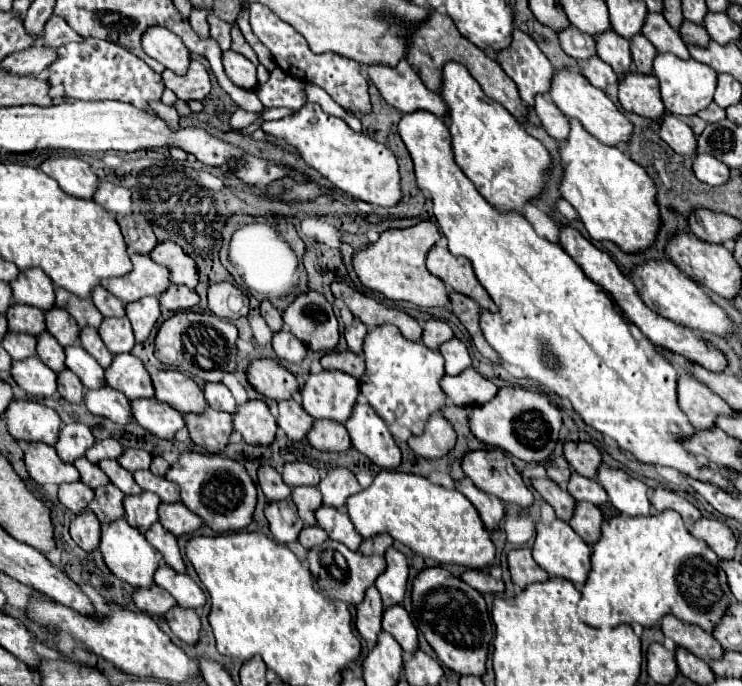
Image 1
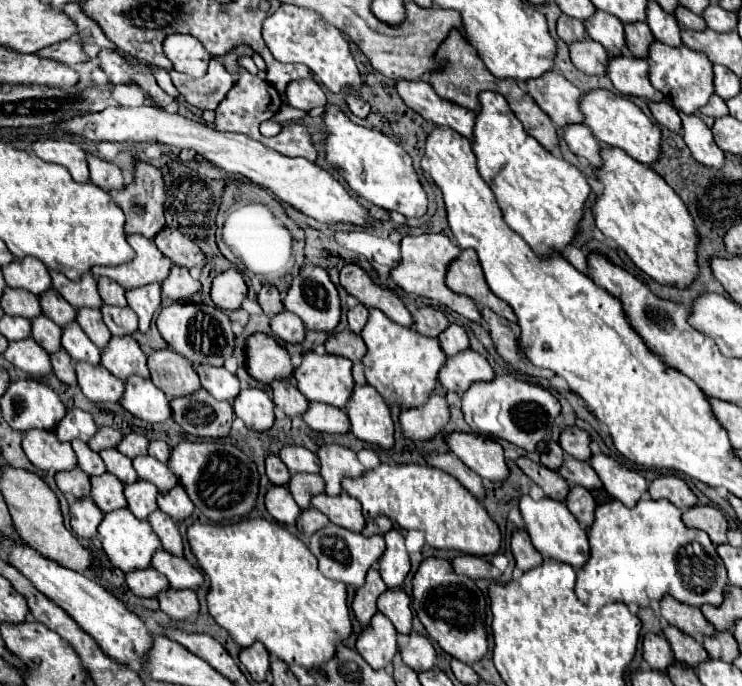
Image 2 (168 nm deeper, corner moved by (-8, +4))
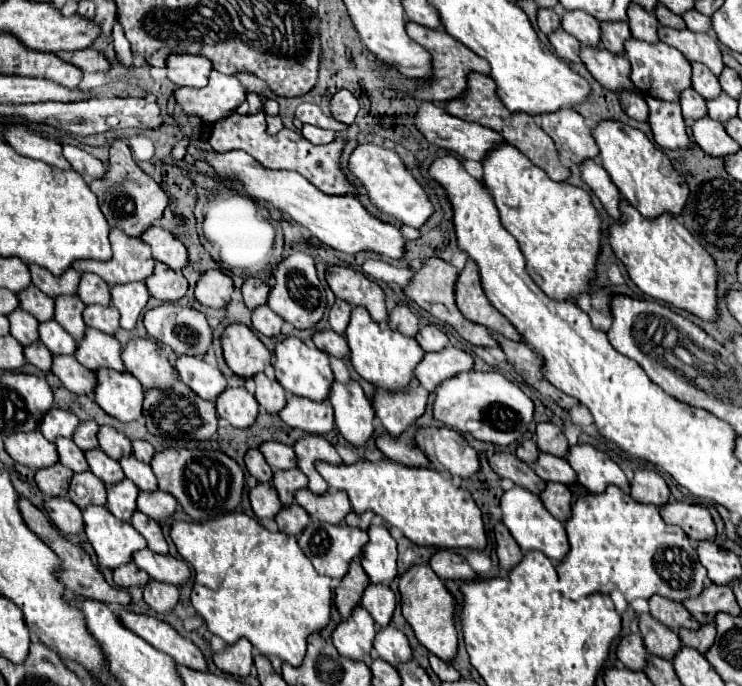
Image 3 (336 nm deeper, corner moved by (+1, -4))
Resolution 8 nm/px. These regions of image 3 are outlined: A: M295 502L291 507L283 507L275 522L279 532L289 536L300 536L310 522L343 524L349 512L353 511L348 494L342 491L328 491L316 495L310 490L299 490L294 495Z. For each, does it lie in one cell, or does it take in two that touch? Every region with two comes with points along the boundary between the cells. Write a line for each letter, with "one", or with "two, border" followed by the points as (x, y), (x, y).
A: two, border (295, 503), (305, 511), (312, 520)

